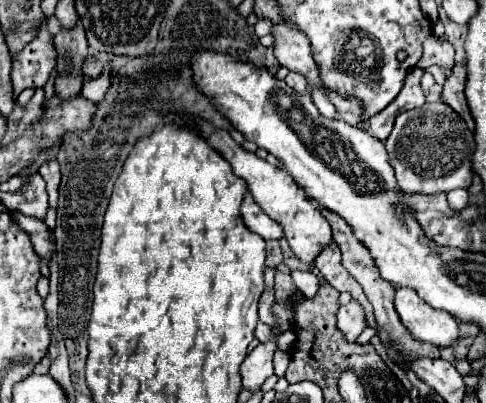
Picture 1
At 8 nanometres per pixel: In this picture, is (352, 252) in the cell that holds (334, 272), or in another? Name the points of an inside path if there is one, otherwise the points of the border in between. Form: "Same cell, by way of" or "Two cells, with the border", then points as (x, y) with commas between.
Two cells, with the border (333, 239), (340, 247), (341, 261), (344, 268), (362, 286), (364, 294), (372, 303), (376, 322), (381, 328), (381, 334), (379, 335)

